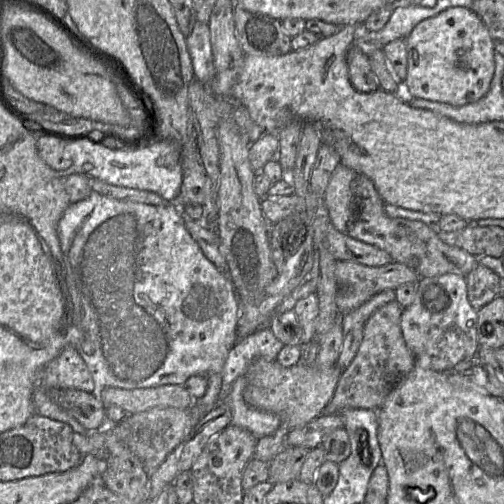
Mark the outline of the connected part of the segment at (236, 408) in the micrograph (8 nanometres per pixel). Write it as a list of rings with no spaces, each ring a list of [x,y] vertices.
[[[245,376],[238,377],[232,385],[229,395],[222,403],[226,403],[231,410],[231,425],[247,429],[258,440],[273,434],[281,425],[281,418],[275,413],[259,410],[248,406],[243,398],[243,391],[247,385]]]

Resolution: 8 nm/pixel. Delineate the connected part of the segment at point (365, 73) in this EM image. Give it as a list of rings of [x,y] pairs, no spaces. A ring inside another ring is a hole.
[[[350,46],[346,55],[346,62],[350,81],[357,91],[373,92],[379,89],[368,56],[357,46]]]

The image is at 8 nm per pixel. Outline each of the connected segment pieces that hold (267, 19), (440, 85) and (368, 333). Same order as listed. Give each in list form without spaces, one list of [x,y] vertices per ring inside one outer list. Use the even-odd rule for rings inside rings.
[[[234,7],[235,35],[244,55],[279,56],[292,51],[291,37],[285,33],[280,20],[265,14]]]
[[[450,7],[420,21],[405,43],[407,76],[402,88],[406,96],[459,107],[478,101],[488,92],[495,69],[494,41],[471,9]]]
[[[393,300],[378,308],[363,327],[363,339],[350,365],[339,378],[333,396],[322,414],[336,414],[349,408],[378,410],[388,394],[415,367],[417,358],[407,347],[402,330],[404,308]]]

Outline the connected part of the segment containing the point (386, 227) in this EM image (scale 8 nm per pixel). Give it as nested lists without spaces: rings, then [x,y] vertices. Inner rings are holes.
[[[339,164],[330,177],[324,194],[324,205],[331,223],[339,232],[386,251],[394,262],[408,266],[420,278],[447,273],[466,276],[479,264],[477,257],[444,243],[438,236],[438,229],[421,221],[387,216],[384,211],[385,203],[373,182],[343,164]]]

